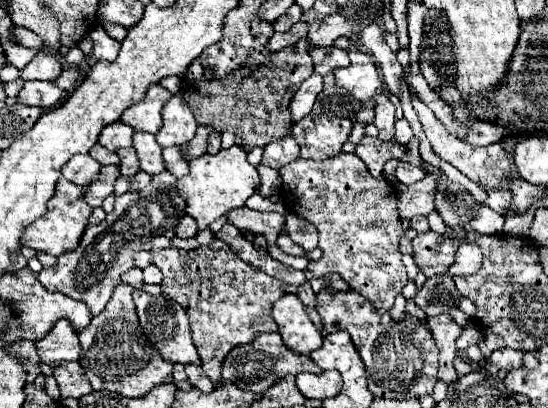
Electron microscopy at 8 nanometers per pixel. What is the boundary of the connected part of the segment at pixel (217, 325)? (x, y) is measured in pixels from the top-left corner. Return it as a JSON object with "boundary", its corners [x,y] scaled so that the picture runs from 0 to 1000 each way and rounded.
{"boundary":[[[385,591],[381,600],[367,600],[349,615],[327,615],[316,605],[276,610],[276,630],[279,630],[279,645],[297,669],[297,689],[290,699],[294,713],[301,723],[308,723],[312,733],[319,733],[345,772],[352,841],[363,860],[367,900],[389,939],[400,934],[400,895],[407,890],[411,870],[425,850],[432,850],[440,841],[454,841],[469,811],[505,811],[502,787],[495,782],[495,752],[516,723],[520,694],[513,694],[502,679],[491,679],[484,664],[473,664],[473,659],[451,650],[447,640],[440,640],[422,610],[411,605],[407,591]]]}

